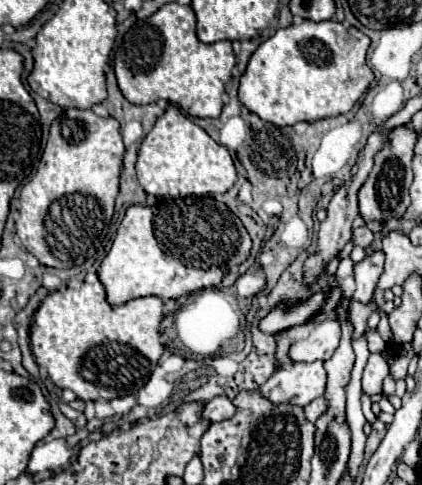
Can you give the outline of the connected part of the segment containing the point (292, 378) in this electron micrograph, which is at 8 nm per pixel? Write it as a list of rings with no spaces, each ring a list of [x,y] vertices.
[[[323,361],[315,363],[295,363],[291,369],[277,369],[259,391],[273,405],[289,403],[305,407],[313,399],[321,397],[325,391],[325,369]]]

